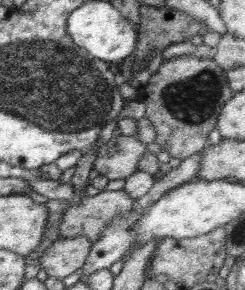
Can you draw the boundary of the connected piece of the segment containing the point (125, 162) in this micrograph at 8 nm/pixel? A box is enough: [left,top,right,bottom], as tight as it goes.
[94,136,146,180]

